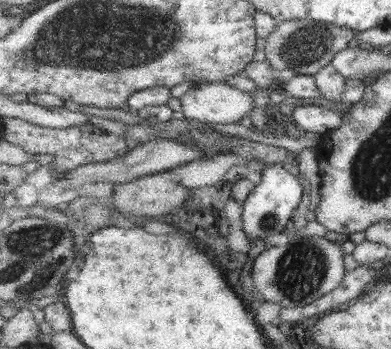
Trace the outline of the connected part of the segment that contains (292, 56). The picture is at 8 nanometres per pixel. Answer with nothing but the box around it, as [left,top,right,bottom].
[266,18,357,76]

